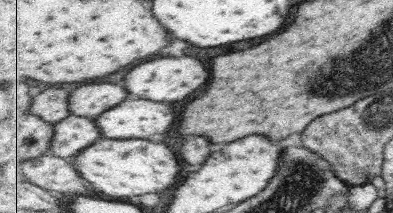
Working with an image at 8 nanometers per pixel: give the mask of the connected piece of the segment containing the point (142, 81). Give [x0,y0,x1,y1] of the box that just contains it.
[124,56,210,102]

